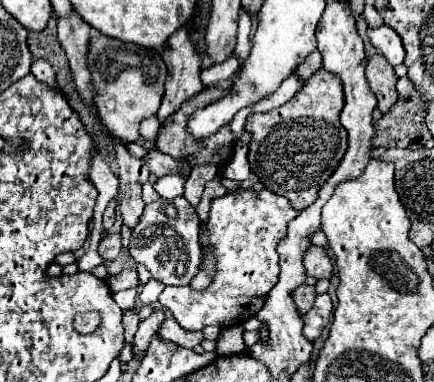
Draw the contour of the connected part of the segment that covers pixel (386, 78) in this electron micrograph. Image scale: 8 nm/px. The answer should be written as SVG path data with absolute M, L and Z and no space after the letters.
M375 54L369 58L367 82L371 92L377 96L377 102L379 102L377 106L385 114L393 106L393 102L397 102L397 90L395 90L397 76L393 72L393 66L389 66L381 54Z

